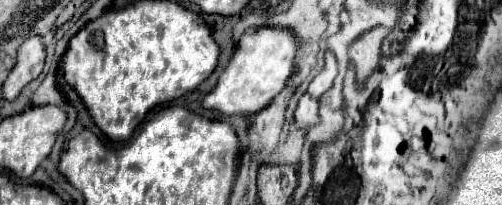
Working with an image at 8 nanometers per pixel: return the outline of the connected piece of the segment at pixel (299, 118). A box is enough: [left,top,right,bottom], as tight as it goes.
[295,93,317,131]

